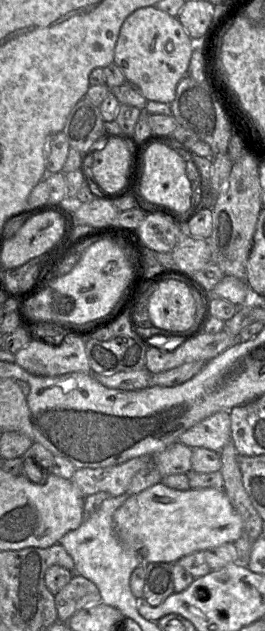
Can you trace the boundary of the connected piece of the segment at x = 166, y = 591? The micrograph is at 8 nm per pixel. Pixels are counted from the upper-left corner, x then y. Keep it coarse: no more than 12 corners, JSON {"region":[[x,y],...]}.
{"region":[[172,564],[145,565],[142,600],[160,605],[174,593]]}

